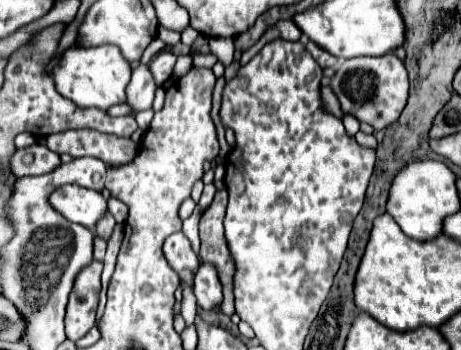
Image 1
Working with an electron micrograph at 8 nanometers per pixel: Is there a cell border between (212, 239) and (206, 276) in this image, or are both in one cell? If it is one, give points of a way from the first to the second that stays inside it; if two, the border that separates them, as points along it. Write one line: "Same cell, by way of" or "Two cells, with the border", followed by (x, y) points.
Two cells, with the border (202, 264), (211, 264), (217, 270), (224, 297), (219, 311)

